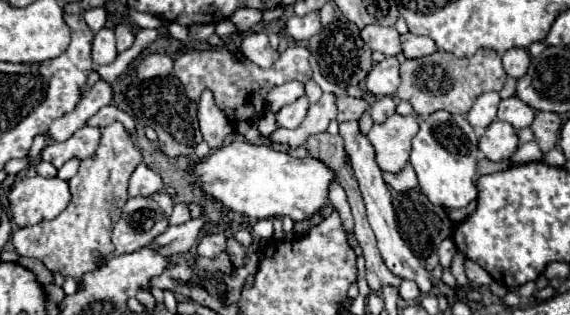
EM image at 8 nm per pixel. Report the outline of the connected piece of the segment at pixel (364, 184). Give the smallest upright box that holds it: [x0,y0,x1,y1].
[339,121,433,295]

